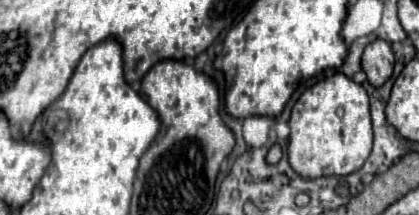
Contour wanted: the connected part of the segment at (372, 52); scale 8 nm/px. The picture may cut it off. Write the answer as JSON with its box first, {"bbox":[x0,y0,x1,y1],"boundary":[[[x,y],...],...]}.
{"bbox":[362,40,394,86],"boundary":[[[374,40],[366,46],[362,54],[362,70],[368,76],[368,82],[372,86],[382,86],[390,76],[394,68],[394,52],[392,46],[384,40]]]}

